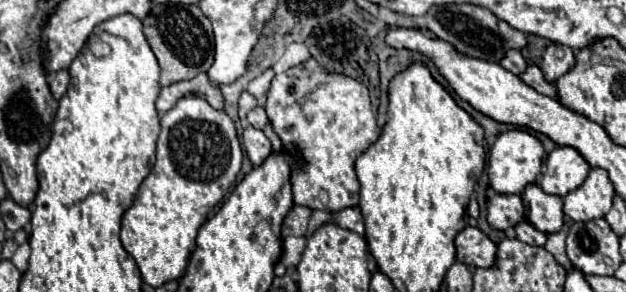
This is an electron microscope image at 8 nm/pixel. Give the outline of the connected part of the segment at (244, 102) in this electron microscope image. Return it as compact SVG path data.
M243 92L241 98L239 98L239 118L241 118L241 124L243 126L247 126L247 120L245 120L247 118L247 112L253 110L255 106L257 106L257 100L249 92Z

